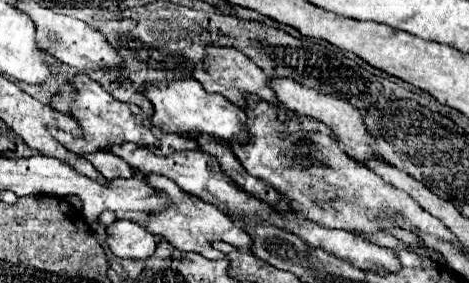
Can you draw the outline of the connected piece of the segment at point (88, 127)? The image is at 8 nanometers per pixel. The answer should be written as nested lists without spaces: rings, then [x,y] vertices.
[[[75,75],[71,77],[71,83],[77,89],[77,97],[75,103],[71,107],[75,121],[81,125],[83,129],[83,137],[73,137],[69,133],[63,131],[53,131],[55,137],[59,137],[59,141],[63,141],[63,145],[77,153],[77,155],[87,155],[87,153],[97,153],[97,151],[107,151],[111,145],[119,145],[119,143],[135,143],[141,145],[147,151],[157,153],[157,139],[151,133],[151,129],[143,123],[143,111],[141,107],[133,105],[133,103],[123,103],[117,99],[111,99],[111,95],[95,81],[91,81],[87,75]]]

